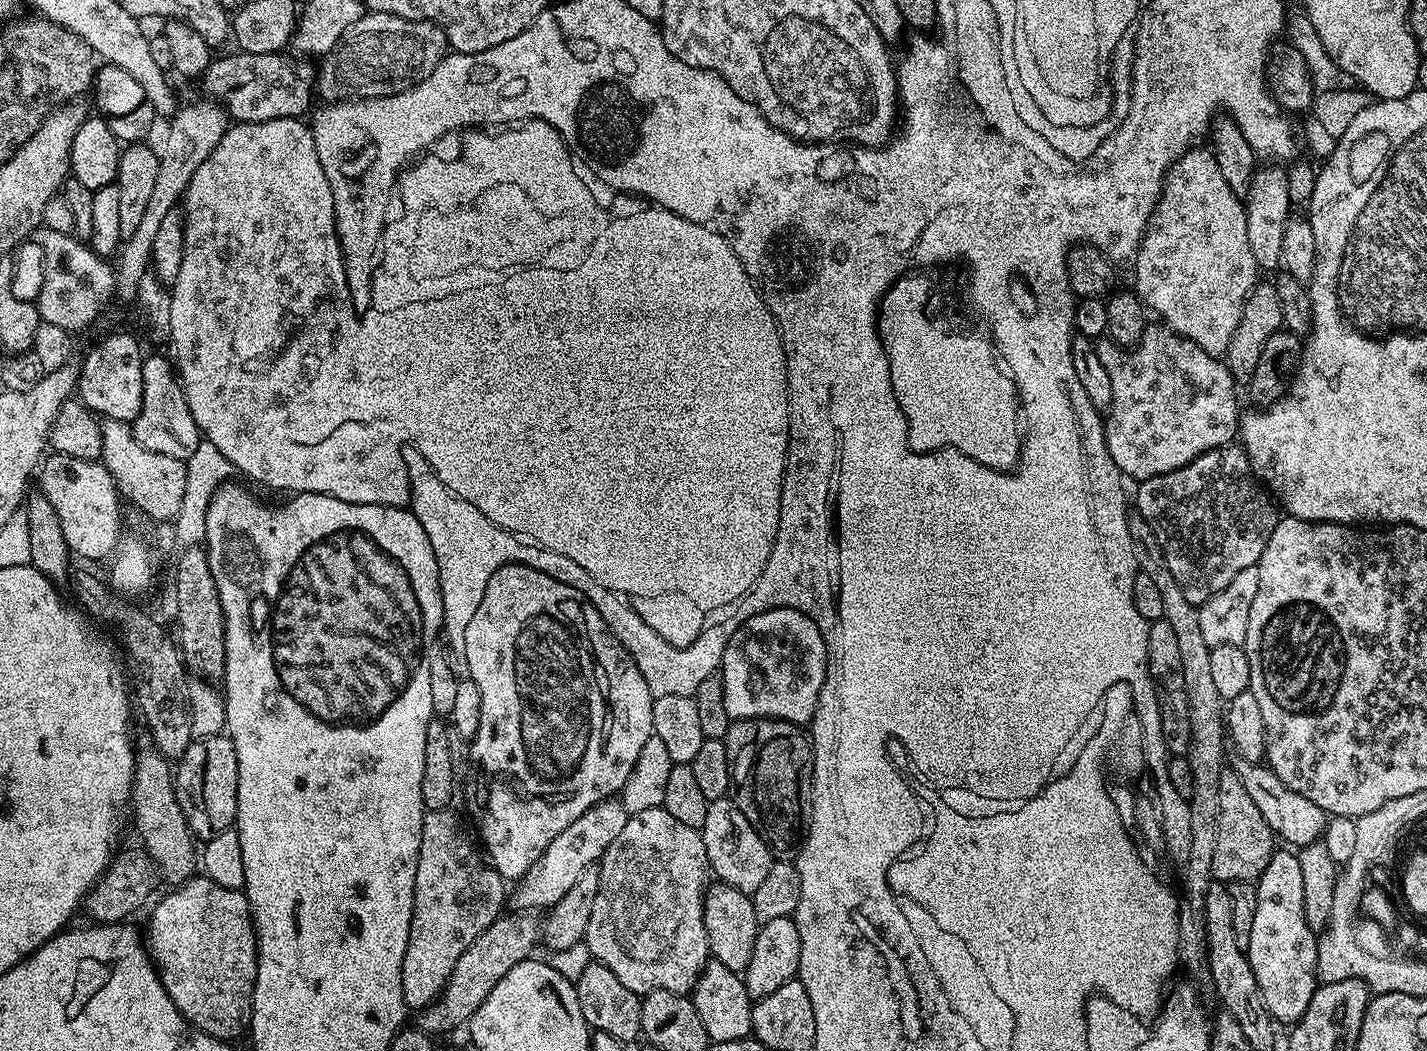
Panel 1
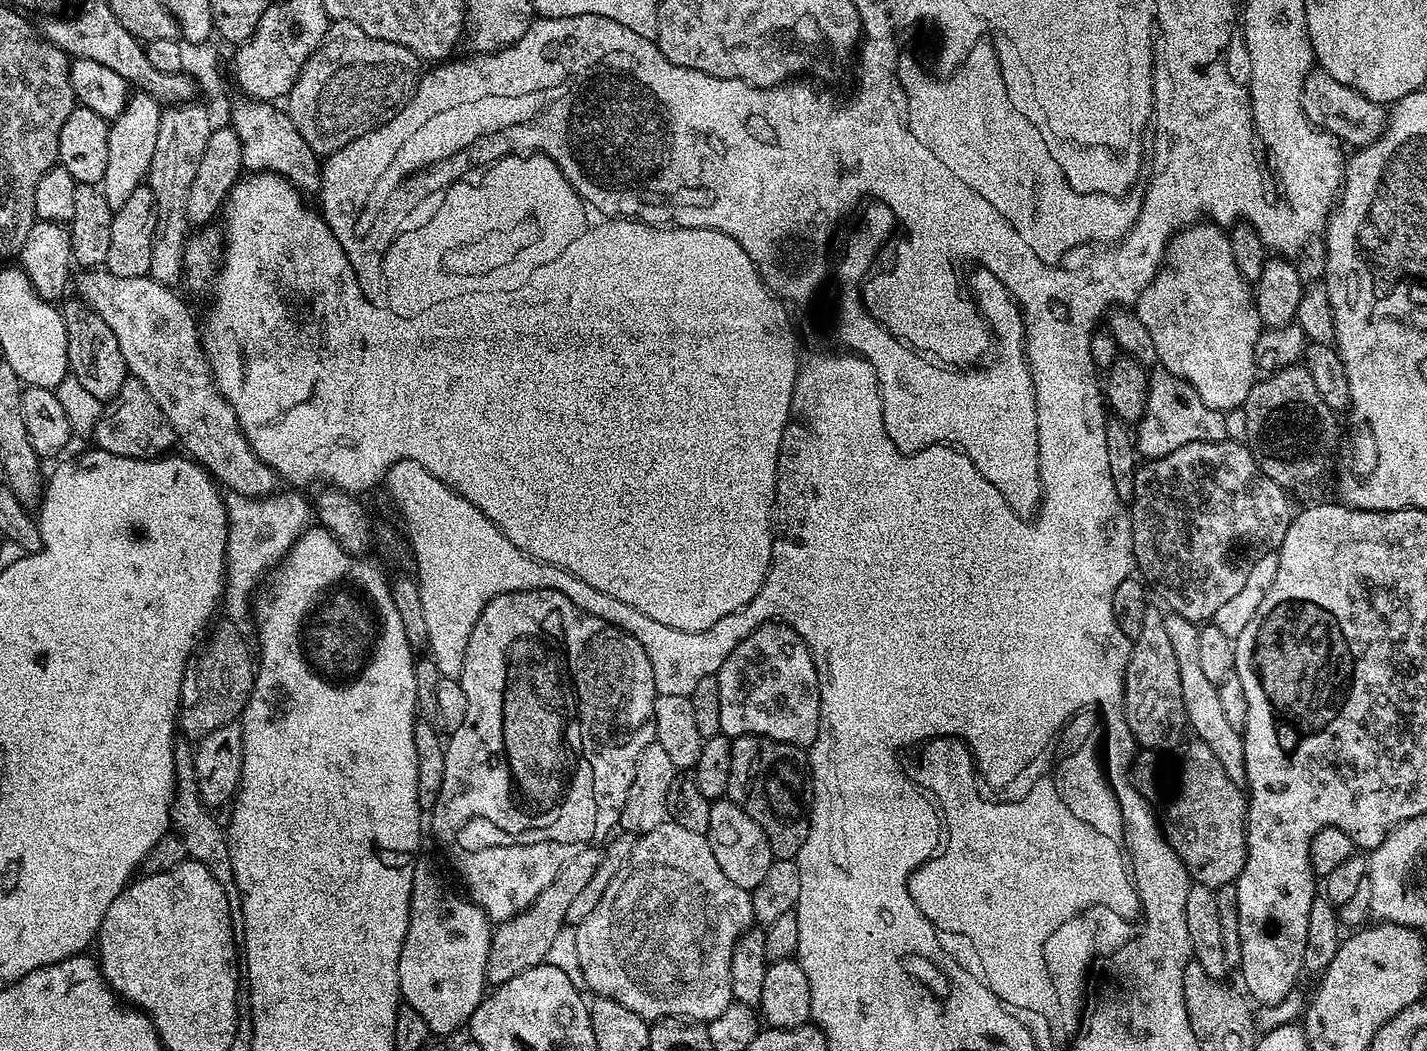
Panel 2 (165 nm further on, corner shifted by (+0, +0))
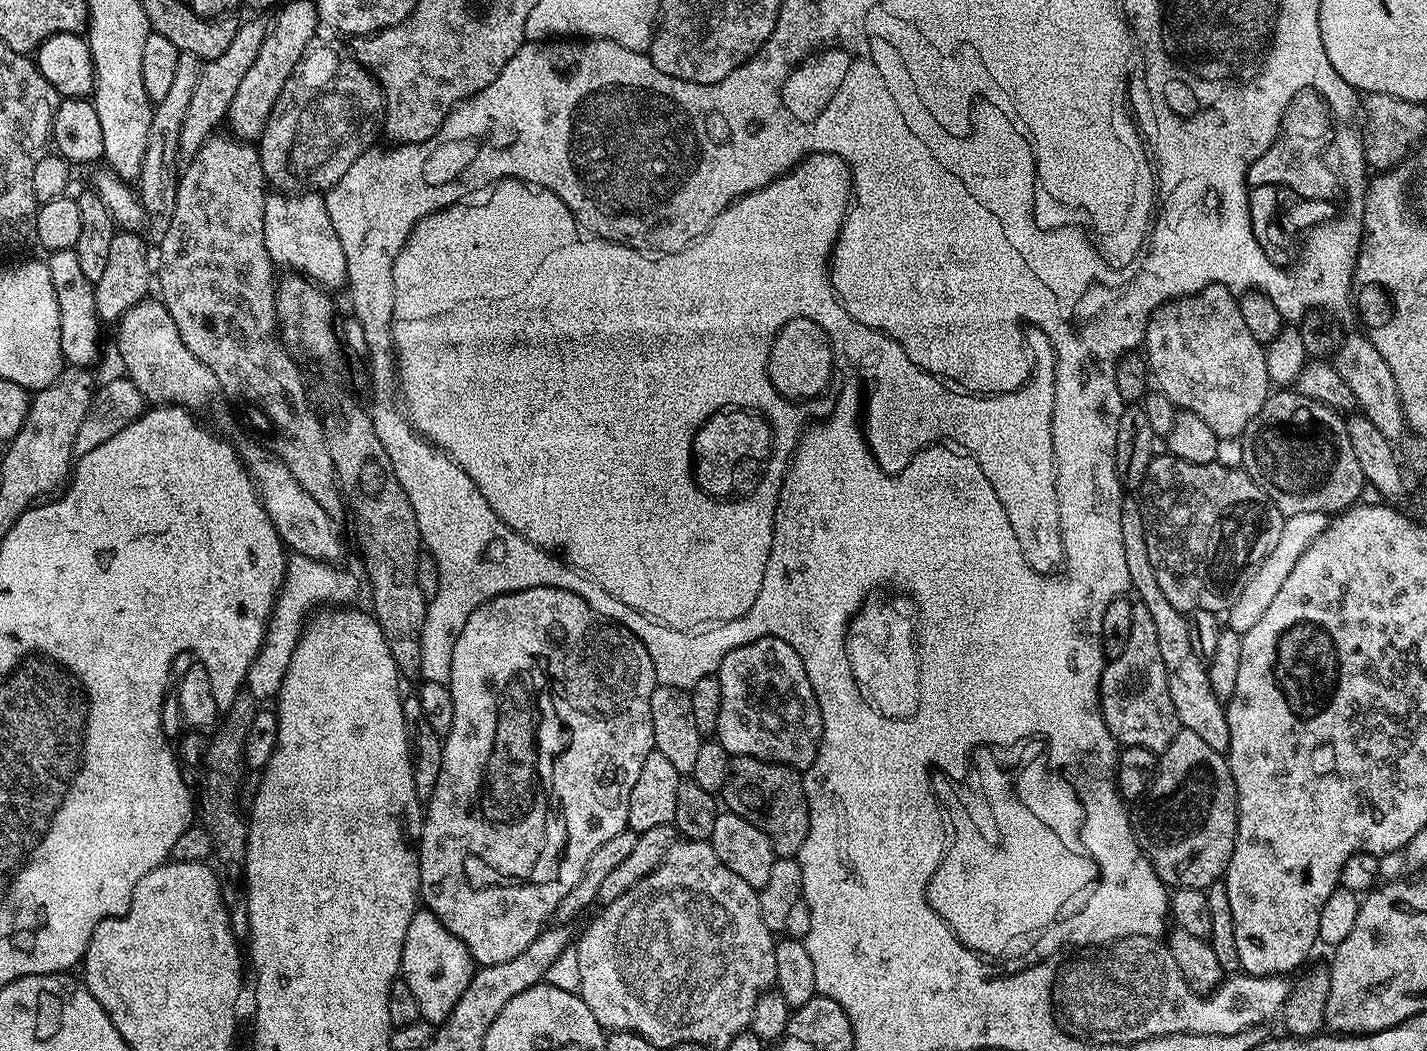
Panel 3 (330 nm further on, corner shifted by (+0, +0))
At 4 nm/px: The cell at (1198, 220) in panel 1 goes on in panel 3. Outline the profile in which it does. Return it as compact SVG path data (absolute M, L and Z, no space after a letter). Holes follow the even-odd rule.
M1211 284L1195 296L1171 300L1153 314L1144 335L1143 351L1146 353L1151 379L1161 394L1182 412L1193 412L1214 430L1218 437L1243 437L1246 426L1262 410L1270 395L1266 374L1266 348L1250 334L1242 319L1239 299L1222 284Z

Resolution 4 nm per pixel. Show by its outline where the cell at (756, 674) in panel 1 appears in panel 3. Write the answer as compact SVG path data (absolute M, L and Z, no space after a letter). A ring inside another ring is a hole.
M767 636L758 642L738 646L726 654L718 679L722 686L722 710L718 718L716 736L719 744L732 756L753 756L775 764L786 764L789 768L806 770L818 754L822 730L822 714L816 701L810 678L806 678L806 666L798 658L798 650L782 638Z

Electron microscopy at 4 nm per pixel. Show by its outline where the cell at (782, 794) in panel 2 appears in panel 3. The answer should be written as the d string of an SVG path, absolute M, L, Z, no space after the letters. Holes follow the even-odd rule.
M732 756L728 761L728 777L724 783L722 804L727 811L758 826L758 830L762 830L762 834L770 838L772 850L777 857L799 857L802 842L806 842L810 818L804 781L797 769L753 756Z

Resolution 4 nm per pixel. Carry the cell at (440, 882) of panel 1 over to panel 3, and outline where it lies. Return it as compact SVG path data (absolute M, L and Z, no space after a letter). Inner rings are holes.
M418 910L414 918L410 918L410 930L406 930L406 942L402 946L399 975L414 993L421 1020L438 1026L450 1018L454 1006L458 1006L458 998L462 998L462 990L470 986L473 971L474 961L464 943L454 938L434 913Z

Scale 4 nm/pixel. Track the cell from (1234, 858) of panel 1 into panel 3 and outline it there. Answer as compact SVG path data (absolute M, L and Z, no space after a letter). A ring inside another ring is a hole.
M1183 730L1177 732L1176 737L1159 753L1156 777L1152 779L1152 787L1144 793L1138 807L1140 809L1131 817L1132 833L1141 852L1152 863L1152 868L1165 886L1207 890L1228 871L1228 863L1234 854L1238 814L1236 783L1230 774L1225 753L1206 746L1198 734Z

